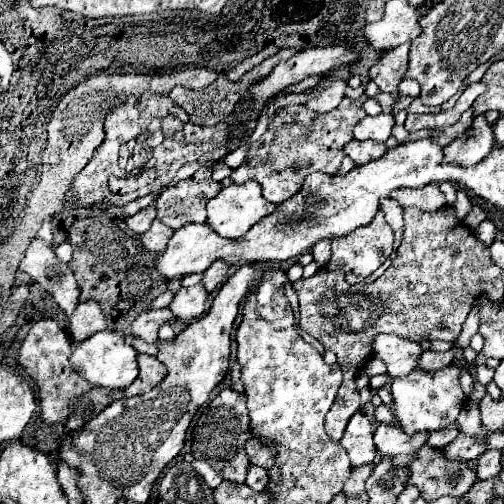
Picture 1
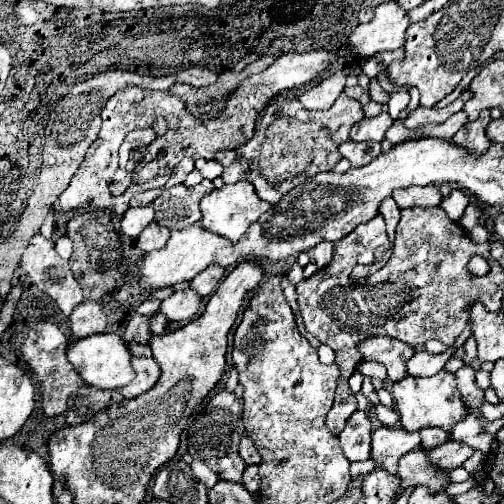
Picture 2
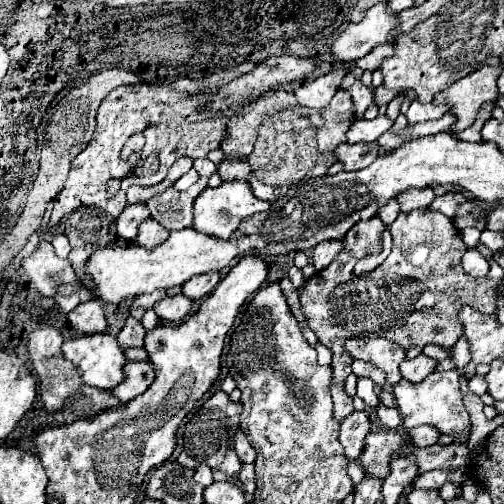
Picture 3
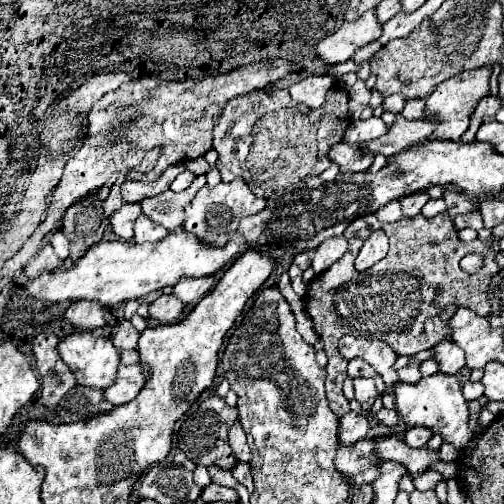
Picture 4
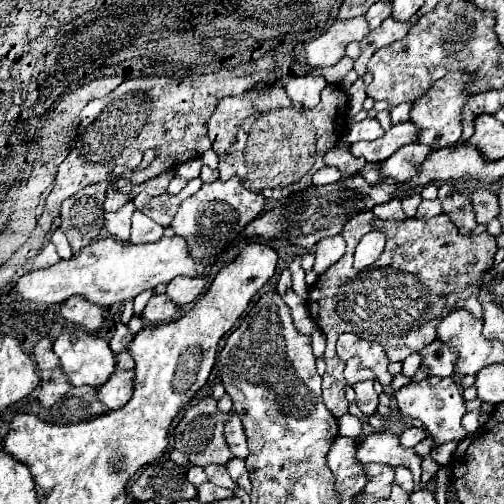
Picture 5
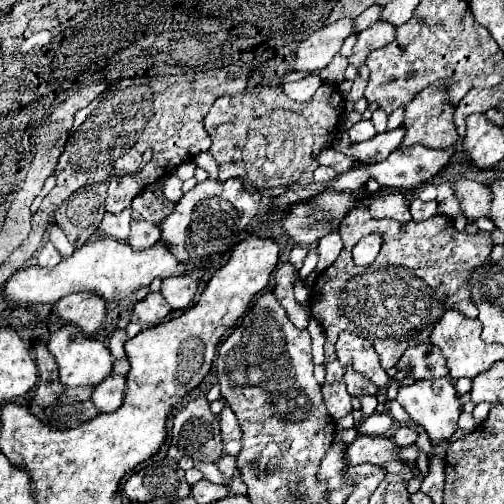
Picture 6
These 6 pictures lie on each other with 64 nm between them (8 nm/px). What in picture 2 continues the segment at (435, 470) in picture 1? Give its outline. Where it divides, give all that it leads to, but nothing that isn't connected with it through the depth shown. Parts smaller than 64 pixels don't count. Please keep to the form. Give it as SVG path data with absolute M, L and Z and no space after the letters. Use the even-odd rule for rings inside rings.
M416 448L400 458L396 476L400 478L400 488L394 494L394 500L402 494L404 488L424 484L424 486L432 488L432 492L438 492L450 484L446 480L446 472L440 472L438 468L432 468L432 464L426 464L426 456L424 456L422 448Z

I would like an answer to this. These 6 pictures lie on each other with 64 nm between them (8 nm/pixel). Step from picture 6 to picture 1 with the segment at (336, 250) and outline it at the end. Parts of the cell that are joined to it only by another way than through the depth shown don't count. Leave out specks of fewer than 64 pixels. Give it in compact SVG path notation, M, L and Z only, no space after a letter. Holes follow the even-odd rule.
M320 240L312 248L312 256L314 256L314 260L316 260L318 266L324 266L330 260L330 240Z

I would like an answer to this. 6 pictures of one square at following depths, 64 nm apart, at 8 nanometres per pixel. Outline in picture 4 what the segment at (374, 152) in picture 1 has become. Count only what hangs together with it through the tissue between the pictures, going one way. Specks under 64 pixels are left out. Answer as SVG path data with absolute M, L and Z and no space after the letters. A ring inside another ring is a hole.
M346 142L332 146L328 158L340 166L340 172L364 172L374 160L374 156L368 156L368 152L360 152L358 146L348 146Z

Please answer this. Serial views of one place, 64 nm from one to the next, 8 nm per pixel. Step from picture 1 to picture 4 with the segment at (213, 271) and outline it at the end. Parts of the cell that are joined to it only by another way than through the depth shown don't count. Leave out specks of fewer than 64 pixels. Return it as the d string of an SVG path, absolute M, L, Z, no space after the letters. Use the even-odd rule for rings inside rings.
M182 278L172 286L172 294L182 300L184 304L192 304L194 300L200 300L206 292L210 292L214 286L214 278Z

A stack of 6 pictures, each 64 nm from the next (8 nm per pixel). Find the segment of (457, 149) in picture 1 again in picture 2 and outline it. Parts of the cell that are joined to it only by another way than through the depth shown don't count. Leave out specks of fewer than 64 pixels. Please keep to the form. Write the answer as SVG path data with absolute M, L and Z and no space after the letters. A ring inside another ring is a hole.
M482 110L478 120L472 122L472 124L466 124L464 128L460 128L456 134L454 134L454 140L456 144L464 144L466 148L472 148L474 152L484 152L484 148L488 148L488 140L486 140L486 126L490 122L490 110Z

